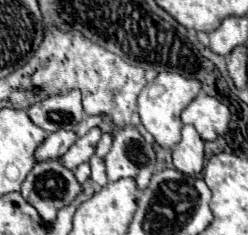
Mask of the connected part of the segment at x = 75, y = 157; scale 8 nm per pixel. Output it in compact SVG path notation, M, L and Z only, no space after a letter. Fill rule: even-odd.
M92 128L86 136L78 138L78 140L72 144L72 148L60 158L62 164L64 164L66 168L70 168L70 170L76 170L82 162L88 162L90 156L94 156L94 152L96 152L96 144L98 144L98 140L100 140L100 134L102 134L100 128Z

